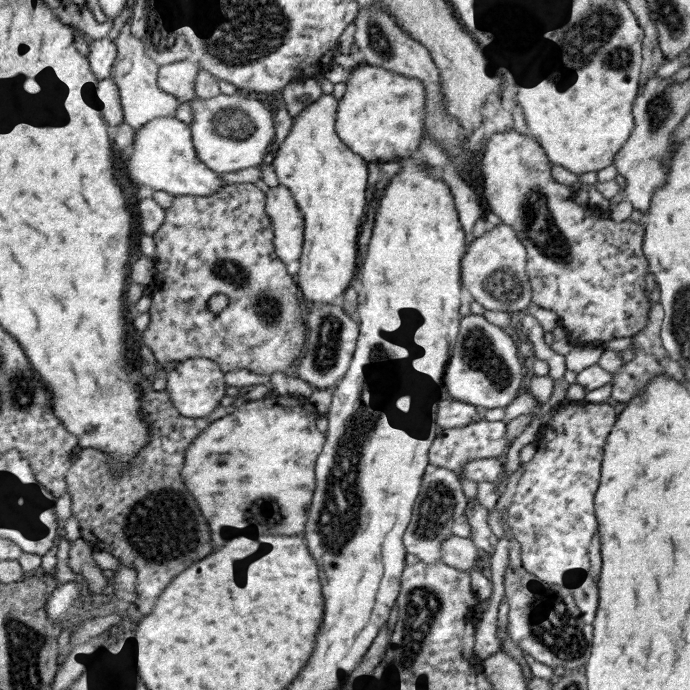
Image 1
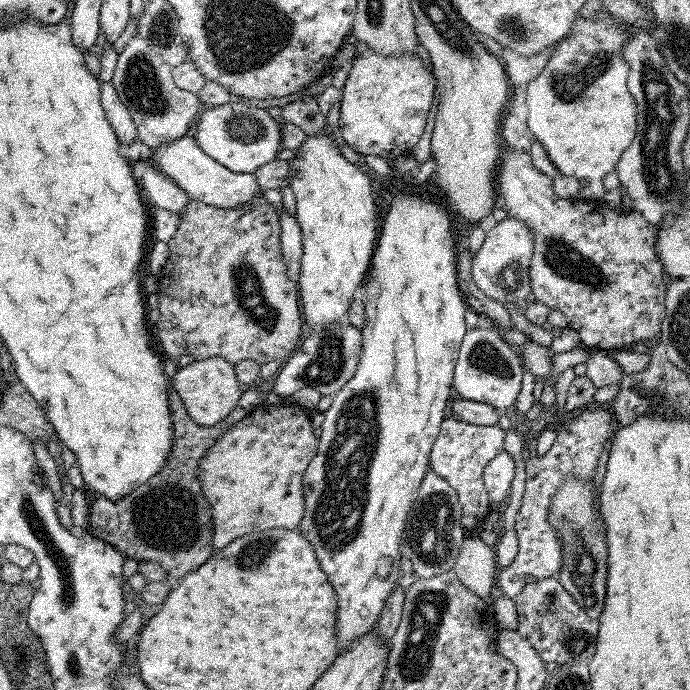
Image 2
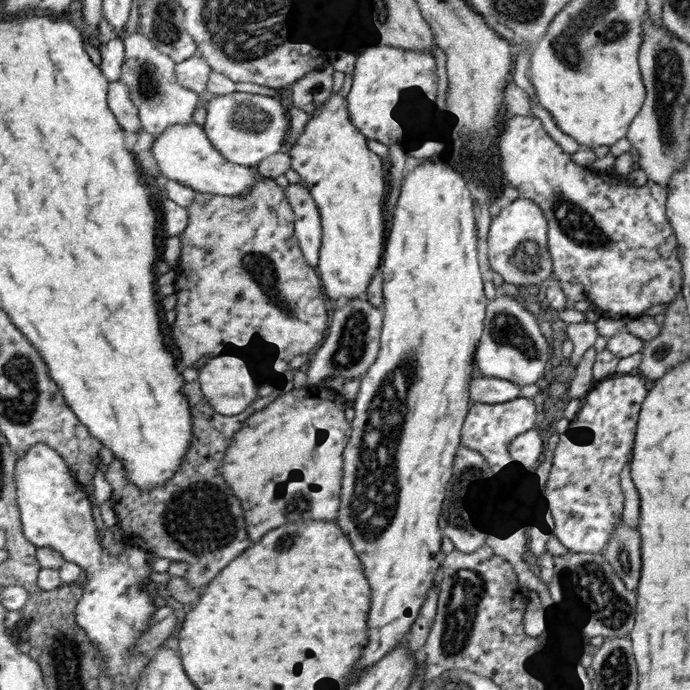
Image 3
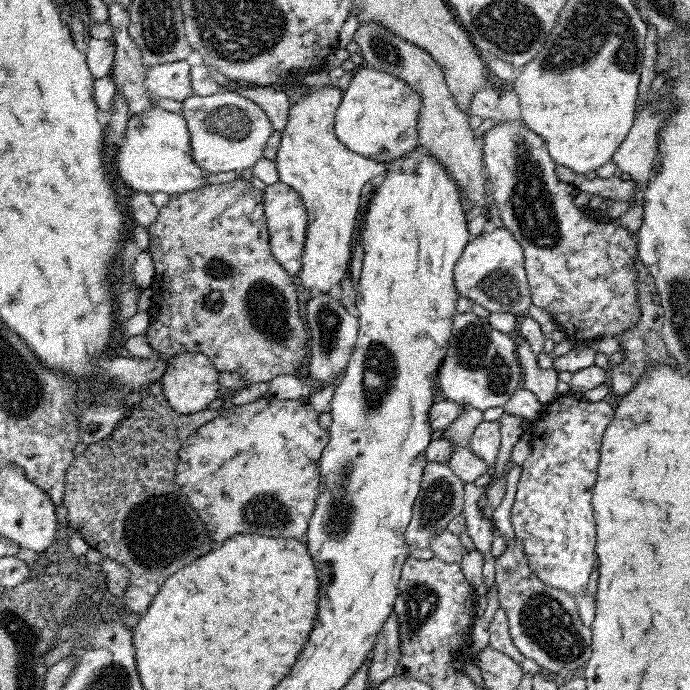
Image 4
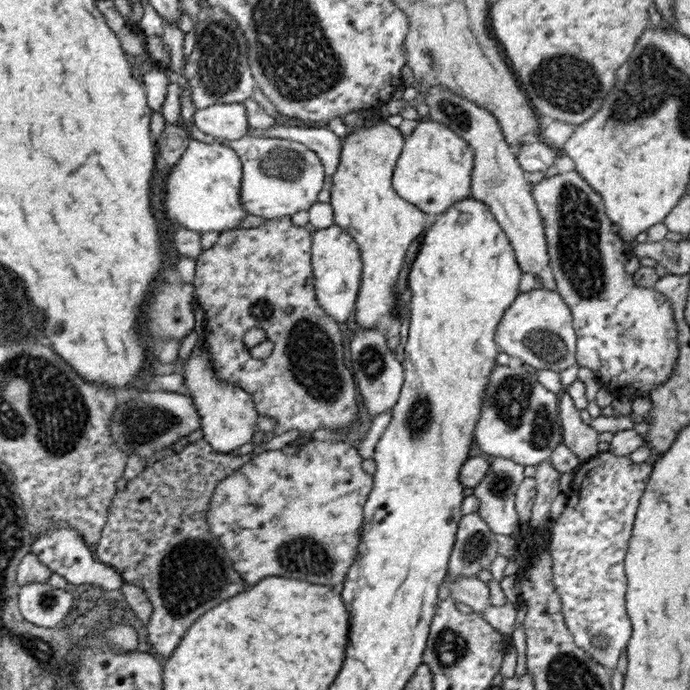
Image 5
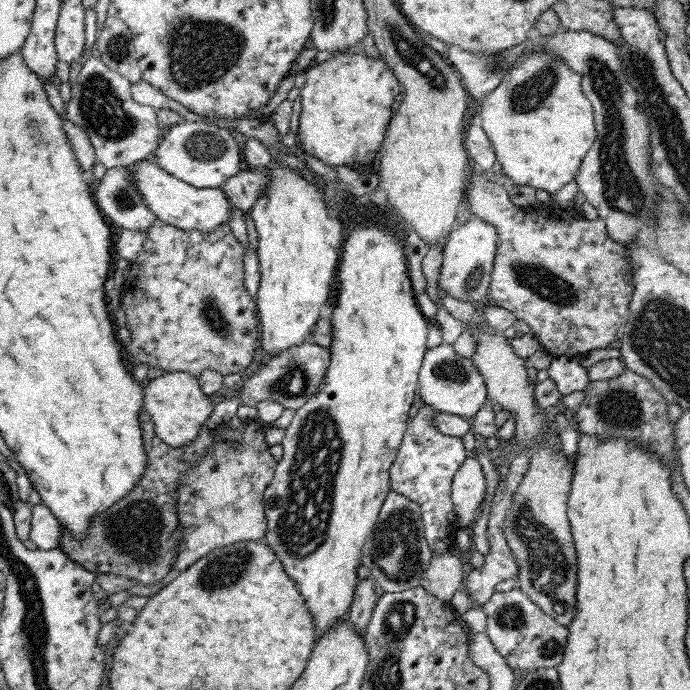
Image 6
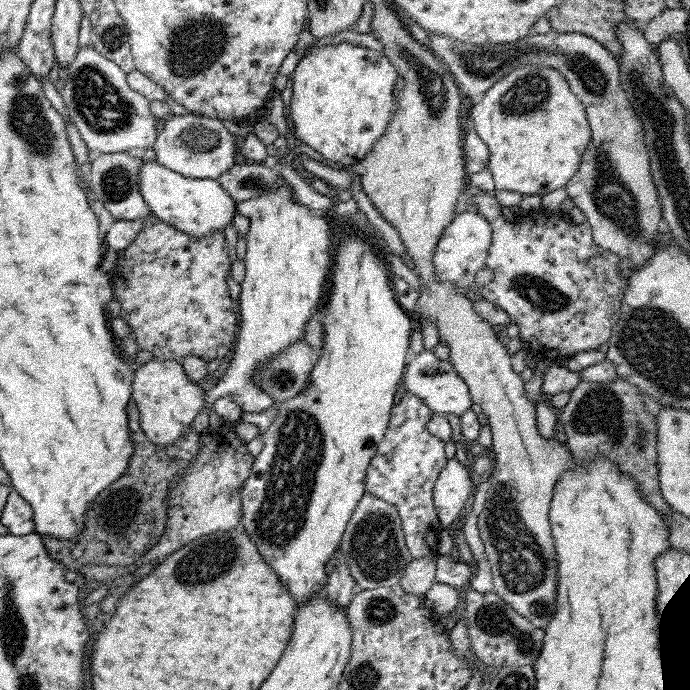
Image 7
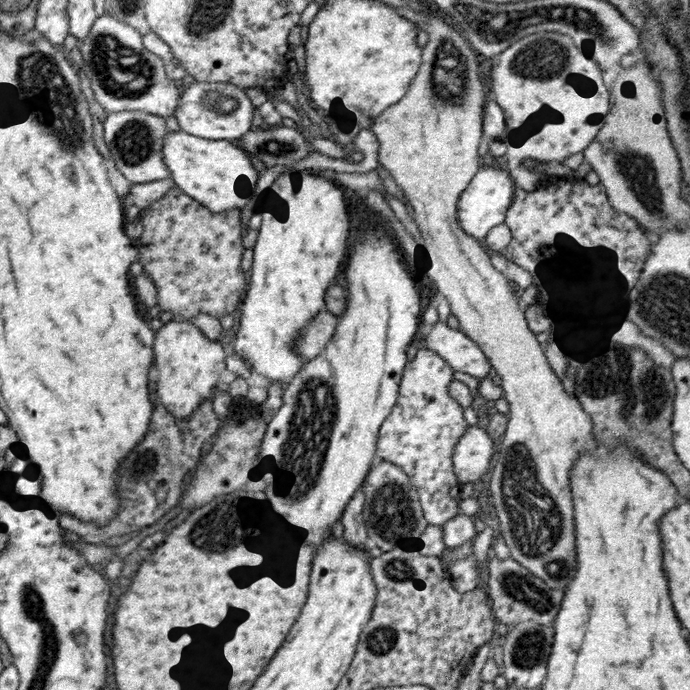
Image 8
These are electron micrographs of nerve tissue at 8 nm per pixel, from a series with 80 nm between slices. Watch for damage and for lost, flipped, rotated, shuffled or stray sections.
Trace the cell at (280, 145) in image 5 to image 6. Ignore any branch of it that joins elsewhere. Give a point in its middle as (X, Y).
(201, 155)

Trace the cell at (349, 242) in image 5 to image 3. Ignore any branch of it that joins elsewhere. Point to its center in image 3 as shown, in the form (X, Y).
(306, 219)

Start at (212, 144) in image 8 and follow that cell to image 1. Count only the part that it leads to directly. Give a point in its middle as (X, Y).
(163, 157)

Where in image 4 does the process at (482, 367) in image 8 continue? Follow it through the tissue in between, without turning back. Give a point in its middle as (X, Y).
(480, 371)

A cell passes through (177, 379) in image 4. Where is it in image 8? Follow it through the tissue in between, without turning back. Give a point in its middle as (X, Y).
(187, 366)

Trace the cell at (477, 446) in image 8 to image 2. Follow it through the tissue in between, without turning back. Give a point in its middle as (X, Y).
(498, 475)

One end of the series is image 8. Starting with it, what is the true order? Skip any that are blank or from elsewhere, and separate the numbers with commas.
8, 7, 6, 2, 3, 1, 4, 5

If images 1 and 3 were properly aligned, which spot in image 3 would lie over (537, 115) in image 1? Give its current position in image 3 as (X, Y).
(547, 89)

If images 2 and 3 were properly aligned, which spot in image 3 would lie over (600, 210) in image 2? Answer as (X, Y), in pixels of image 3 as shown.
(616, 180)

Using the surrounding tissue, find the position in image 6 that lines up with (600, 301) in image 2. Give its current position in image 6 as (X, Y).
(559, 308)

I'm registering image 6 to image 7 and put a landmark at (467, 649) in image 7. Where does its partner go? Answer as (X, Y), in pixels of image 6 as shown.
(493, 651)

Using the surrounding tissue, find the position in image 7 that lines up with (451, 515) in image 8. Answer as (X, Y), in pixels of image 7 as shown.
(437, 554)

